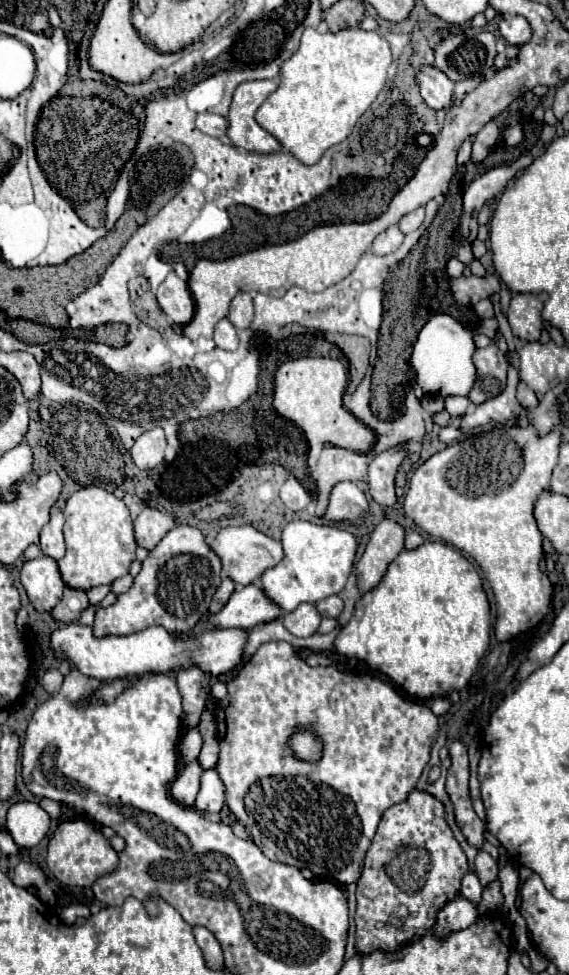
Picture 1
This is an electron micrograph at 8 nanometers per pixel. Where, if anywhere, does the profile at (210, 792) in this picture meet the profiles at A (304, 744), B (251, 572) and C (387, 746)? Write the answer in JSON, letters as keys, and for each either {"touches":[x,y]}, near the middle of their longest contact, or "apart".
{"A":"apart","B":"apart","C":{"touches":[223,784]}}

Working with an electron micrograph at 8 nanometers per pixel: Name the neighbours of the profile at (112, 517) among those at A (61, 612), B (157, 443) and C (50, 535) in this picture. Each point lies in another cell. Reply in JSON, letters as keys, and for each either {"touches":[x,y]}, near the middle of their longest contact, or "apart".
{"A":{"touches":[75,588]},"B":"apart","C":{"touches":[63,534]}}

